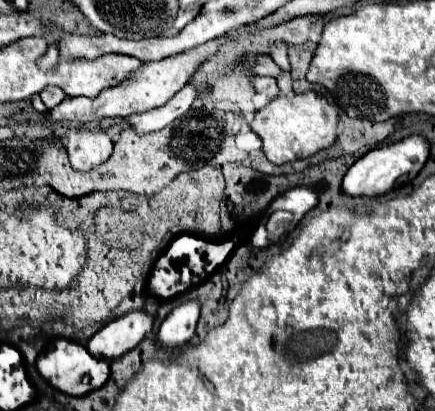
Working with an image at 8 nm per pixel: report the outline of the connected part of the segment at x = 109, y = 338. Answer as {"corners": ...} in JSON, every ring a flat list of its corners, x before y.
{"corners":[[134,309,96,331,88,341,88,351,96,357,100,355,104,359,116,359,134,349,144,335,152,331,152,325,154,317,148,311]]}

